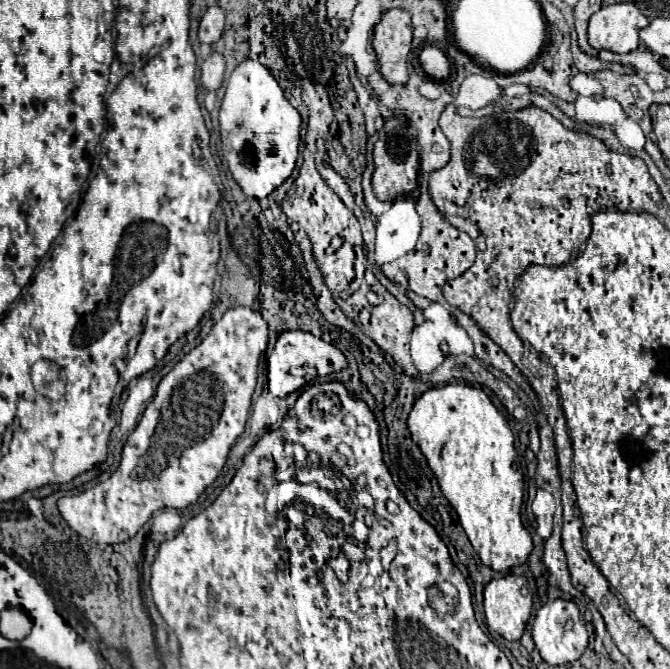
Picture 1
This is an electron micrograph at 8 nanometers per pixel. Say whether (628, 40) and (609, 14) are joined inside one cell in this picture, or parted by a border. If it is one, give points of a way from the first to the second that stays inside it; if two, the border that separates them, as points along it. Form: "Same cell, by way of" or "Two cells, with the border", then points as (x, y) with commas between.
Same cell, by way of (615, 31)

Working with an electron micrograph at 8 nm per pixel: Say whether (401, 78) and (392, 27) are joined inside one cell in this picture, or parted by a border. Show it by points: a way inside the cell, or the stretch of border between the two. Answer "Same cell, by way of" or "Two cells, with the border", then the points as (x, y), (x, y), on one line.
Same cell, by way of (401, 77), (396, 44)

